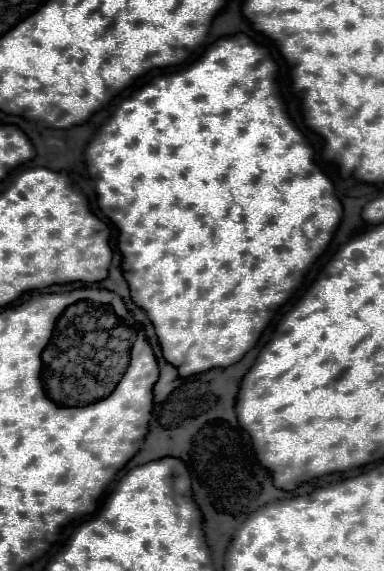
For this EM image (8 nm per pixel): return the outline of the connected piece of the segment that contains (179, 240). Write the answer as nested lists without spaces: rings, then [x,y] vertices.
[[[234,35],[232,39],[220,39],[216,41],[208,53],[204,57],[199,57],[195,62],[184,68],[180,72],[175,72],[174,75],[166,75],[166,77],[158,77],[152,84],[147,84],[142,89],[135,92],[131,97],[126,99],[118,111],[114,113],[114,117],[100,129],[100,133],[90,141],[88,145],[88,151],[86,151],[86,157],[88,157],[88,171],[90,175],[96,179],[96,193],[98,193],[98,207],[102,209],[102,213],[114,223],[114,227],[118,229],[118,251],[122,255],[122,275],[130,287],[130,297],[132,297],[132,303],[142,307],[148,315],[148,319],[152,321],[154,325],[154,331],[156,331],[156,337],[158,337],[158,343],[162,347],[162,357],[174,365],[180,373],[180,377],[190,377],[190,375],[198,375],[198,373],[204,373],[208,369],[214,369],[214,367],[230,367],[234,363],[238,363],[258,341],[260,333],[264,331],[264,327],[268,325],[274,309],[278,309],[292,293],[292,289],[296,287],[296,279],[294,277],[302,277],[306,267],[326,249],[326,245],[330,243],[332,239],[332,233],[336,229],[336,225],[340,223],[340,215],[342,215],[342,205],[340,201],[334,197],[334,185],[332,181],[328,179],[328,175],[314,163],[312,159],[314,151],[310,149],[310,145],[306,145],[302,133],[296,129],[296,125],[290,121],[290,117],[286,115],[284,111],[284,105],[278,97],[278,89],[276,89],[276,63],[270,55],[270,51],[264,47],[264,45],[258,45],[254,43],[252,39],[248,39],[246,35]]]

